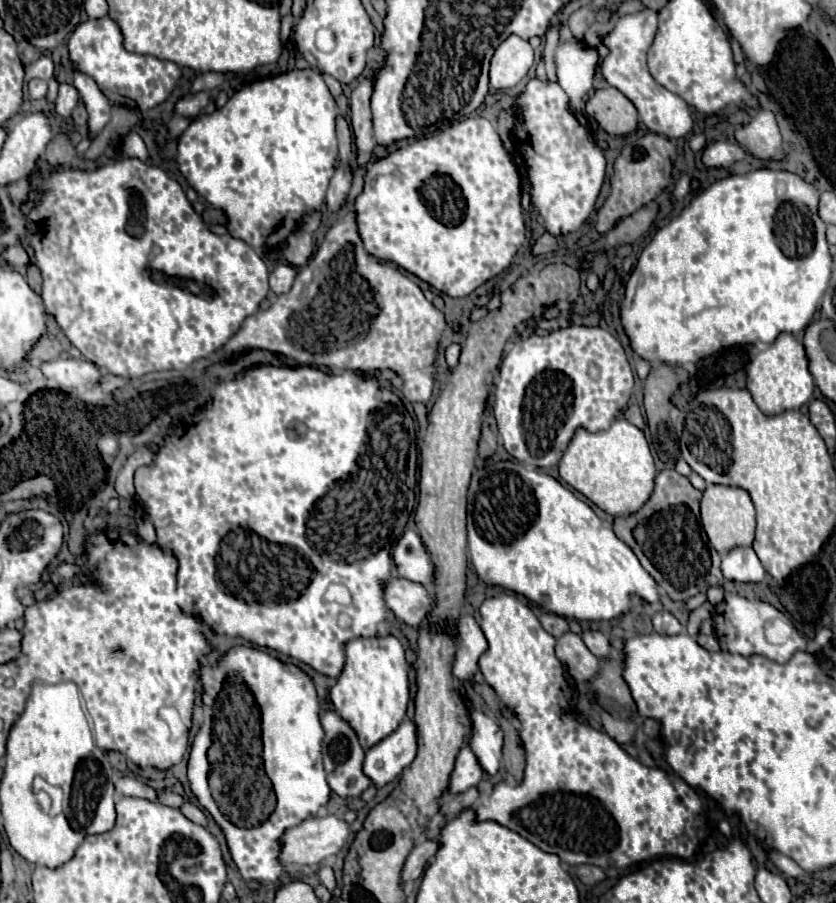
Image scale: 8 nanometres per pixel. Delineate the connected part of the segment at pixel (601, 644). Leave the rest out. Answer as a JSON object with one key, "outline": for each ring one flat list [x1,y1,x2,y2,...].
{"outline":[[584,630,582,640,584,640,584,644,588,646,588,650,590,650,598,660,608,658,608,654,610,654,610,650,612,650,612,644,610,644,608,636,604,636,604,634,598,632,598,630]]}

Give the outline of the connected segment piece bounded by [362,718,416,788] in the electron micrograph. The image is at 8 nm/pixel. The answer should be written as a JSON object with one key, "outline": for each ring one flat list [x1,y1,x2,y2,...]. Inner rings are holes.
{"outline":[[404,720,388,738,366,750,364,774,376,788,392,782,416,756,416,726,412,720]]}

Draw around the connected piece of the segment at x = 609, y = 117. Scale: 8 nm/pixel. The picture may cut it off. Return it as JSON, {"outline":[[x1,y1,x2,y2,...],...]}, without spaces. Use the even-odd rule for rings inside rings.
{"outline":[[612,86,596,90,586,102,586,112,612,136,626,136,628,132,636,130,638,124,634,104]]}

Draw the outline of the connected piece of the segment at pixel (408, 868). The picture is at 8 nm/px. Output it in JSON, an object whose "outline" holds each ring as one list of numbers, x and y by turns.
{"outline":[[422,840,406,858,406,864,402,868,402,884,408,884,420,878,424,872,424,864,436,854,436,850,438,850,436,840]]}

